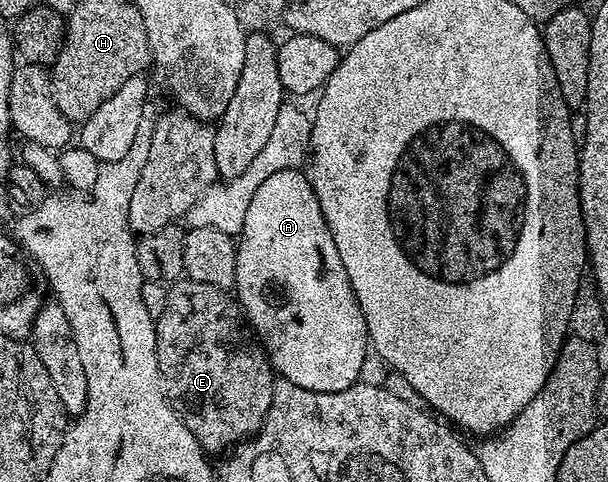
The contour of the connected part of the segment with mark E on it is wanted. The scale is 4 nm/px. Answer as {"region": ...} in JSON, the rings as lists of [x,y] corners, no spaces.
{"region":[[[186,276],[170,283],[165,310],[155,319],[155,355],[159,371],[163,373],[163,390],[171,407],[208,455],[230,451],[239,443],[253,438],[263,427],[265,416],[273,404],[277,375],[238,301],[228,291]]]}

